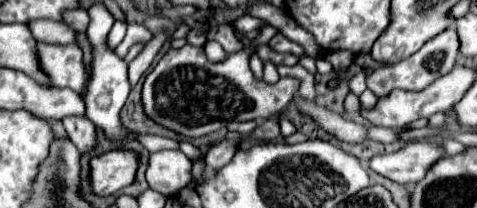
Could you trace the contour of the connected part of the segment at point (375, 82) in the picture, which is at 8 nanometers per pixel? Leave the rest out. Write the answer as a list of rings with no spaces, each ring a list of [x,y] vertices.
[[[447,27],[445,31],[441,31],[439,35],[435,35],[433,39],[429,39],[425,43],[425,47],[421,47],[417,53],[409,55],[407,59],[393,63],[393,65],[383,65],[377,67],[369,77],[367,77],[367,89],[371,89],[377,97],[385,97],[389,95],[393,89],[405,89],[405,91],[421,91],[425,89],[429,83],[433,83],[435,79],[443,77],[445,73],[449,73],[455,67],[459,55],[459,39],[457,39],[457,31],[455,27]]]

